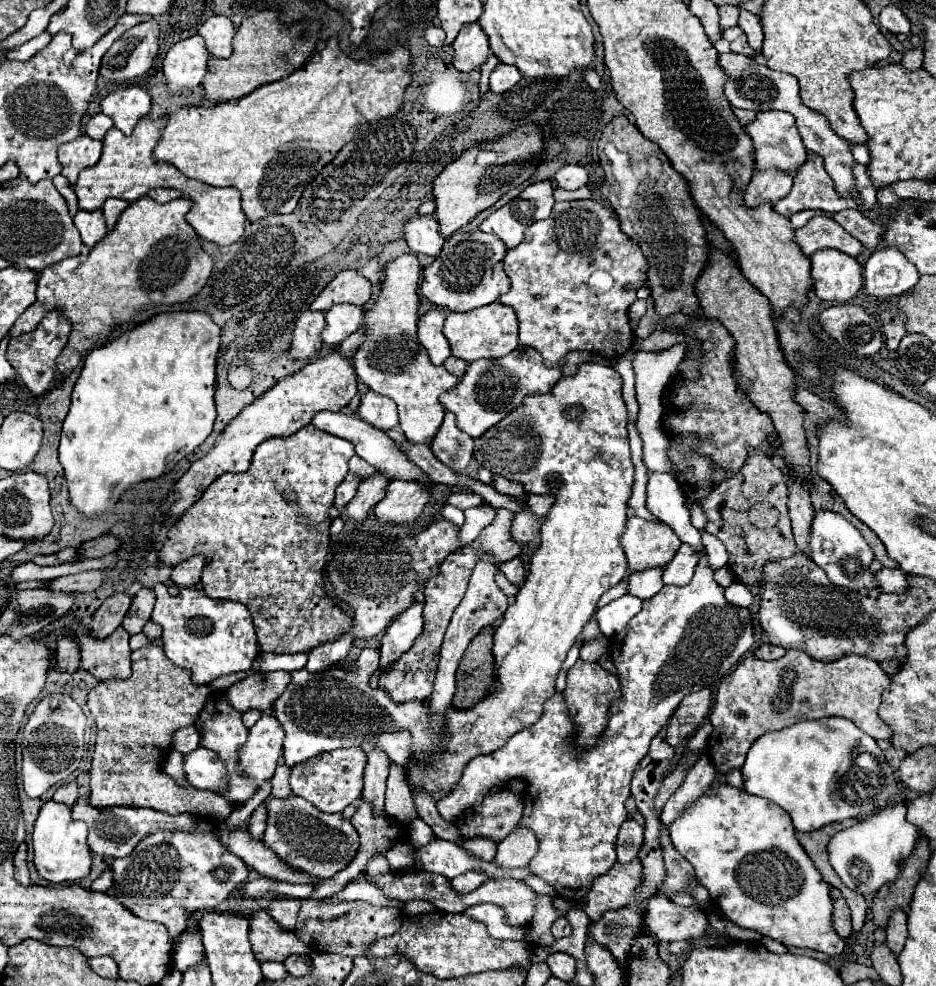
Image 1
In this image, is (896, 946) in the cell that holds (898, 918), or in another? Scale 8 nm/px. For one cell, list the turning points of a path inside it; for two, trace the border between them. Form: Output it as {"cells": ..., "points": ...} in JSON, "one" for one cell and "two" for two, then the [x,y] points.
{"cells":"one","points":[[894,933]]}

